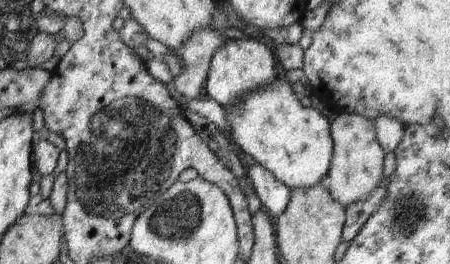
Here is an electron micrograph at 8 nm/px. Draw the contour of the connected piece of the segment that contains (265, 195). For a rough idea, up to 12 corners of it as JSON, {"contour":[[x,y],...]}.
{"contour":[[261,164],[246,166],[248,181],[262,208],[278,218],[290,188]]}

